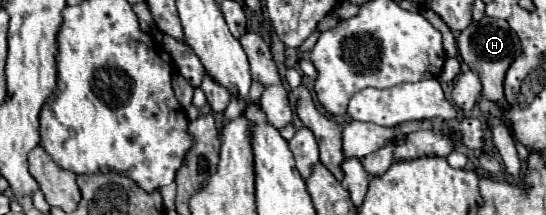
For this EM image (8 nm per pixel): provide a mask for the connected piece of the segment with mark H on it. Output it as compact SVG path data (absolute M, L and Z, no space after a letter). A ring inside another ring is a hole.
M483 17L479 23L471 23L457 37L457 49L459 49L461 59L469 65L469 69L479 75L485 97L493 99L495 103L505 105L505 99L501 99L503 75L509 63L513 63L513 59L521 53L521 43L517 39L517 33L509 27L509 23L505 19L491 19L491 17Z

